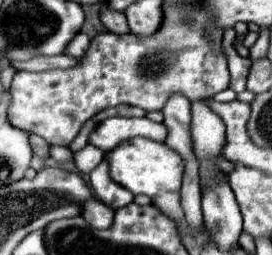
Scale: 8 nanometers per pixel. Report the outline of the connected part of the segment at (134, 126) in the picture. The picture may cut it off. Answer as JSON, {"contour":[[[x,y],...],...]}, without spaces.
{"contour":[[[107,118],[91,132],[89,142],[101,148],[103,152],[111,152],[119,144],[135,136],[143,136],[155,142],[165,142],[167,126],[153,122],[149,118]]]}

